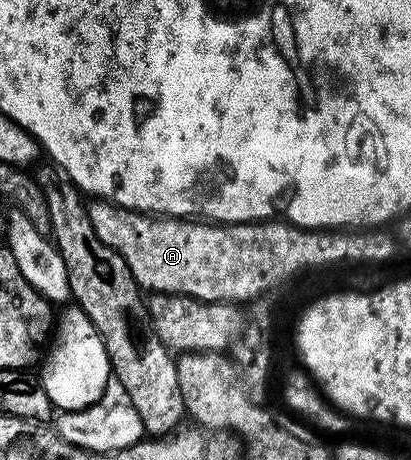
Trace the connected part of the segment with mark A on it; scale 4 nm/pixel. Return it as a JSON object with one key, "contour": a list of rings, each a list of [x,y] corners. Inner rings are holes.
{"contour":[[[95,200],[87,206],[87,215],[93,224],[93,232],[109,248],[113,248],[129,264],[136,284],[144,291],[156,294],[182,294],[197,298],[202,303],[216,303],[220,298],[234,295],[243,297],[254,294],[263,286],[286,278],[299,266],[315,265],[318,262],[338,261],[339,258],[363,258],[368,264],[387,262],[395,254],[394,233],[386,234],[383,228],[368,228],[364,234],[352,235],[346,228],[304,228],[293,226],[286,220],[266,222],[232,222],[216,224],[206,220],[191,218],[168,218],[153,214],[139,214],[136,210],[126,210],[111,202]]]}

